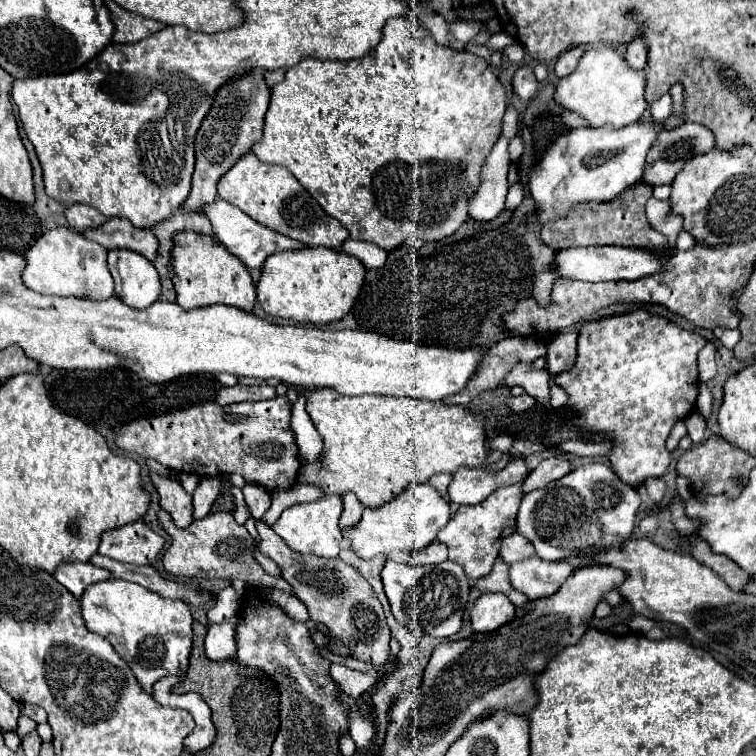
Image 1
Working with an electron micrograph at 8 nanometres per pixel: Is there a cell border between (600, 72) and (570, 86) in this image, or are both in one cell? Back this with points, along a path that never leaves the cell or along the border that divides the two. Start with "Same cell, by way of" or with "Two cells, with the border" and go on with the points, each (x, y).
Same cell, by way of (585, 86)

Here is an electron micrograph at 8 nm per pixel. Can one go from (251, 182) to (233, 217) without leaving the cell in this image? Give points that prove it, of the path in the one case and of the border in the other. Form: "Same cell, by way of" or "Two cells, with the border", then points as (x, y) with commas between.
Two cells, with the border (217, 198), (236, 205), (254, 221), (260, 223), (260, 225), (264, 225), (264, 227), (268, 227), (268, 229), (277, 231), (285, 236)

